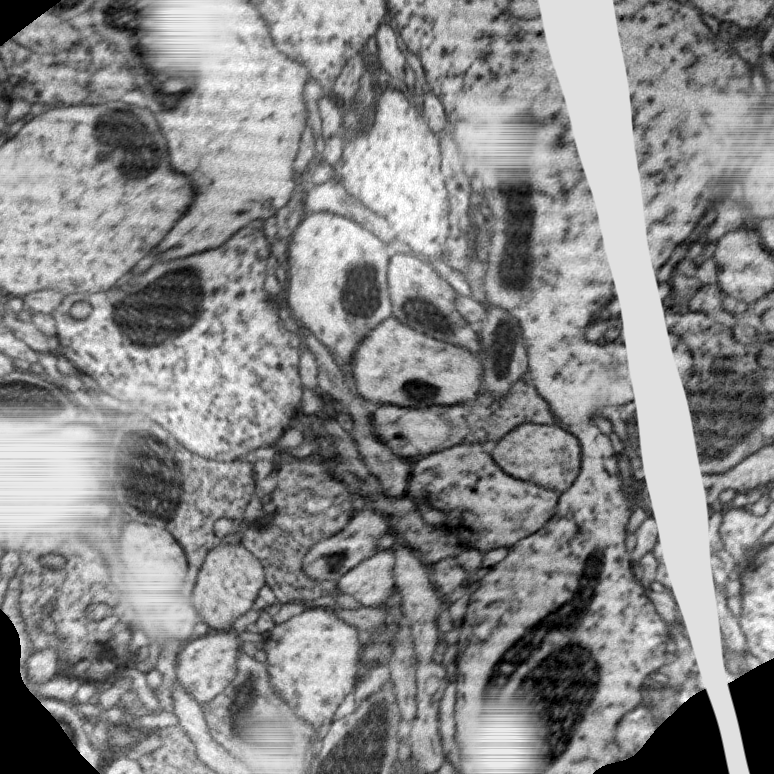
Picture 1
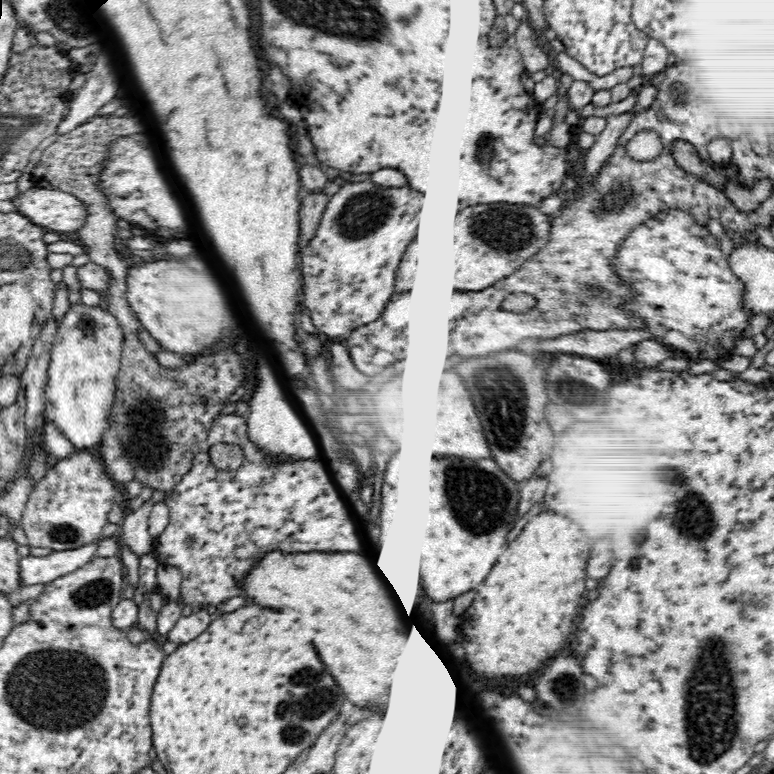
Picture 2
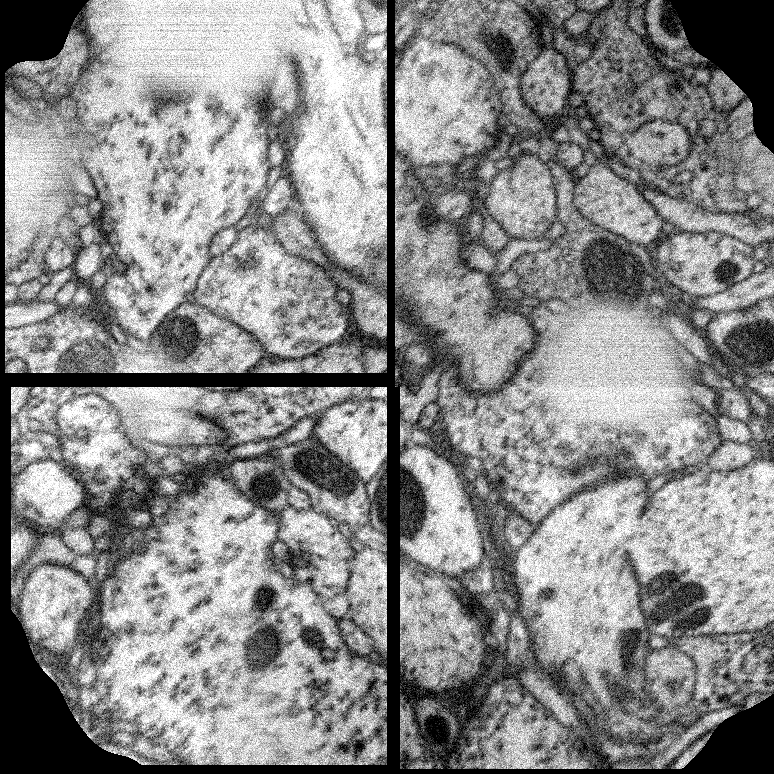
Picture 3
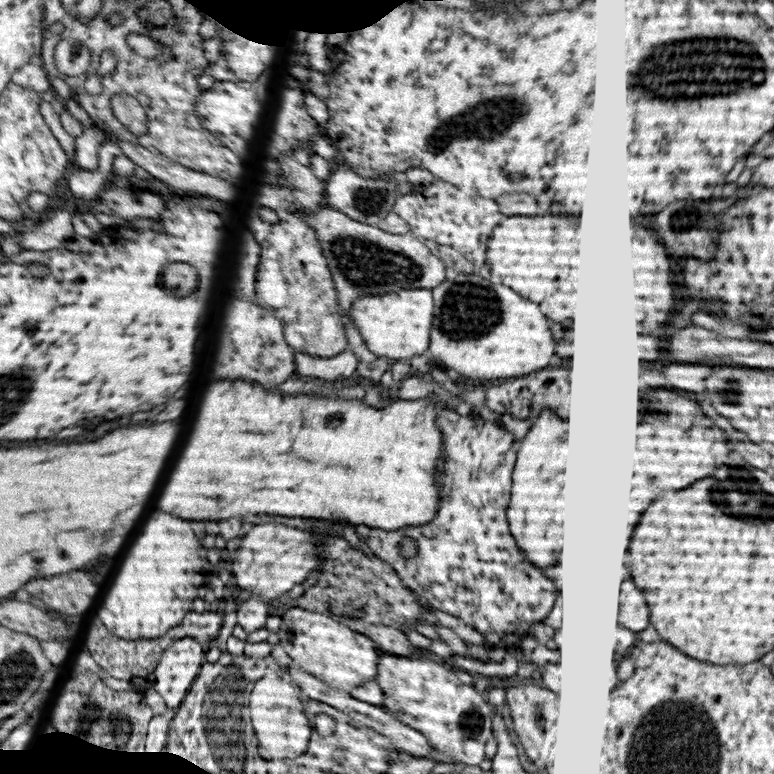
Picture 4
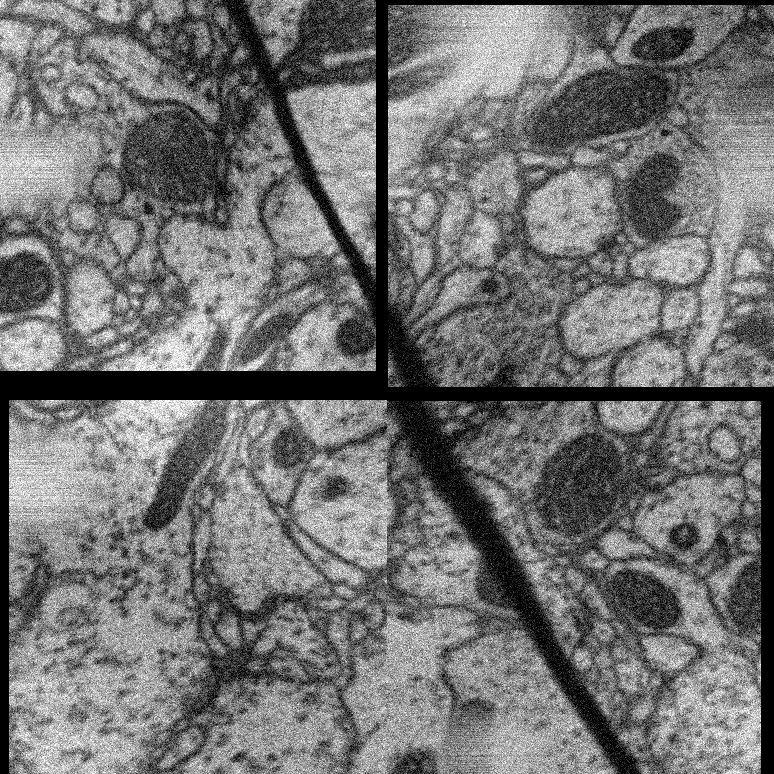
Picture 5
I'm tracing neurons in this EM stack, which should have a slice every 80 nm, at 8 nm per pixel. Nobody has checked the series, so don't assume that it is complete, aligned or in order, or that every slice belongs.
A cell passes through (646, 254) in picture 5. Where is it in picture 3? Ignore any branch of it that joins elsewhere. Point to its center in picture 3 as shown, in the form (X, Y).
(546, 85)

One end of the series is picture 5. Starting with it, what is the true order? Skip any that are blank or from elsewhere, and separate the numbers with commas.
5, 1, 3, 2, 4

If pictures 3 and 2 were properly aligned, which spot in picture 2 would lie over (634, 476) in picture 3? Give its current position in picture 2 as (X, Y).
(264, 582)

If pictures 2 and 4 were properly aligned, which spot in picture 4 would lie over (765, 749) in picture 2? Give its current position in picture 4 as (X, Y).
(765, 17)

